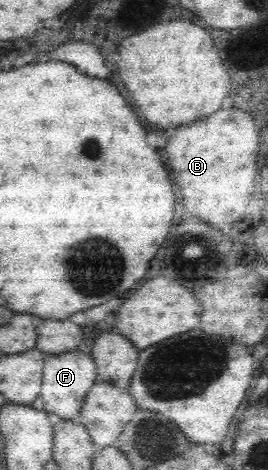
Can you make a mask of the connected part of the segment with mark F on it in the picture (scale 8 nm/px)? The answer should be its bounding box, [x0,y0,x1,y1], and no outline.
[39,352,96,420]

